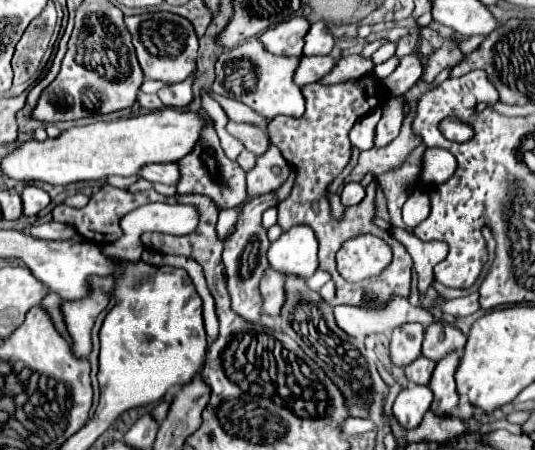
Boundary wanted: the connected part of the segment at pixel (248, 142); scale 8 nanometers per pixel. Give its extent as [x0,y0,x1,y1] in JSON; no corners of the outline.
[228,122,270,156]

